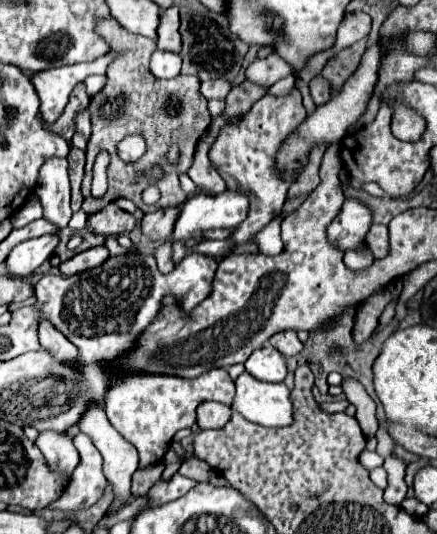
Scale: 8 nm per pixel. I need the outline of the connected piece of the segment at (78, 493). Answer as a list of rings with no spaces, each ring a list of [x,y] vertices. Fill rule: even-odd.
[[[79,434],[79,438],[75,438],[73,444],[79,450],[81,462],[73,472],[73,478],[65,494],[47,506],[49,510],[61,510],[67,514],[75,514],[79,510],[91,508],[101,500],[107,488],[107,478],[103,476],[101,470],[101,454],[97,454],[93,442],[85,434]]]

